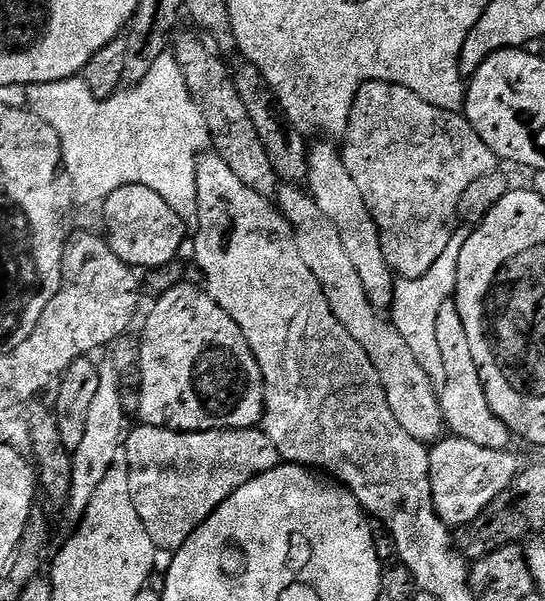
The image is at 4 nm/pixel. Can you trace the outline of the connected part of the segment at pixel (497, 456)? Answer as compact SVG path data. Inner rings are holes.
M449 435L429 449L429 475L433 506L439 519L450 527L466 525L479 516L517 478L519 464L513 451L467 443Z

